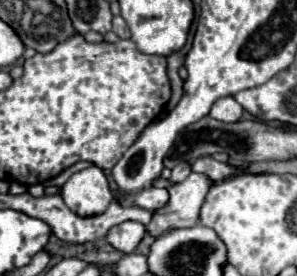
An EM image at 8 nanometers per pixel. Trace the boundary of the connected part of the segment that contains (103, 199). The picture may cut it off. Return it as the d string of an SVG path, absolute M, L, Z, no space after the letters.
M88 166L70 176L70 180L62 186L62 198L78 216L94 216L108 208L112 192L106 174L98 166Z

